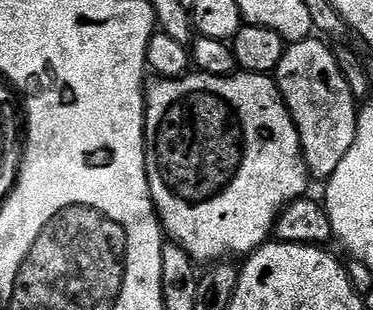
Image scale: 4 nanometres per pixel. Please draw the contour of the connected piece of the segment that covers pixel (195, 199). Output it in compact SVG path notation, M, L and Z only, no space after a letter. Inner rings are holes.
M195 71L193 74L187 74L184 76L176 76L173 78L158 78L155 79L155 84L145 89L144 95L146 98L146 178L148 180L148 186L150 187L150 197L154 203L154 211L158 213L158 223L162 226L162 231L173 243L179 245L190 256L191 260L195 262L201 262L201 260L208 260L207 262L222 262L227 258L234 258L230 256L242 256L241 258L249 257L251 252L254 252L257 248L262 247L271 239L274 223L278 220L279 213L286 205L290 204L294 200L301 200L307 195L306 187L312 184L312 177L309 172L306 171L306 163L302 157L302 143L298 137L298 131L294 125L294 120L290 117L290 111L286 109L286 103L282 100L282 95L278 93L278 85L274 82L273 75L267 74L261 76L255 72L239 71L233 76L210 76L207 72Z

